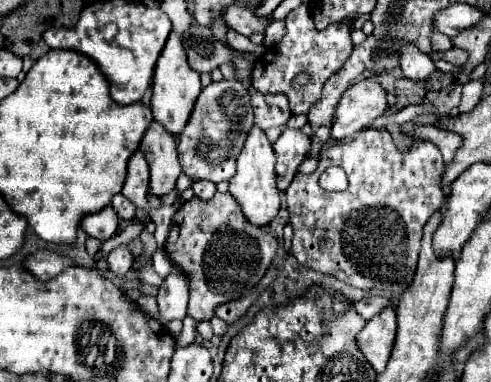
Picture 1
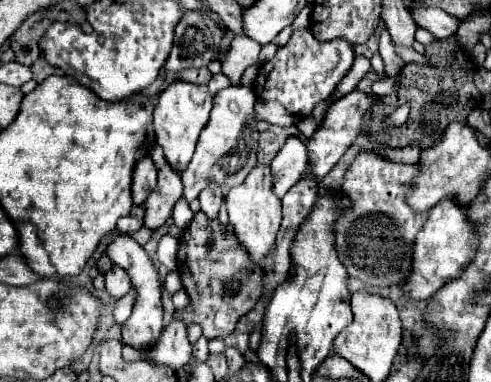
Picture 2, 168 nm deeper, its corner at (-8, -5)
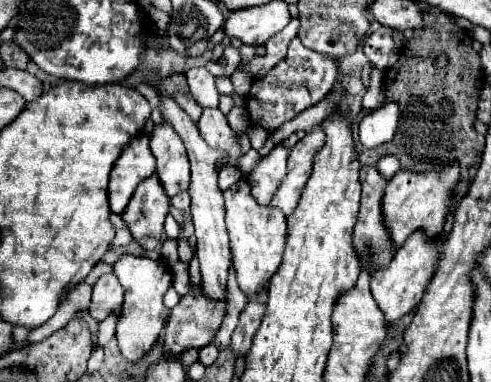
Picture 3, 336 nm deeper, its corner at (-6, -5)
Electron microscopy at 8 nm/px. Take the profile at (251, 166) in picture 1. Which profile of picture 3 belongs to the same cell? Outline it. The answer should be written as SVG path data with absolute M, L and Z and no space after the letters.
M240 178L234 186L224 190L226 200L226 228L230 234L230 250L238 276L238 286L246 296L254 296L264 282L272 278L282 262L286 242L286 216L272 206L260 206L252 192L248 178Z

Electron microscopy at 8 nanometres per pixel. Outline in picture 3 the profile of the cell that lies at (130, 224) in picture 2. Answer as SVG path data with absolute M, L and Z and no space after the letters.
M116 224L116 238L112 240L112 246L126 246L126 244L130 244L134 238L132 238L132 234L130 234L130 230L126 230L126 226L124 224Z

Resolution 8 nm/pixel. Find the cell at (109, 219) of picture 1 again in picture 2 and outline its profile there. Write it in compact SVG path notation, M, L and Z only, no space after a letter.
M118 234L114 238L114 242L108 246L106 254L110 256L110 260L116 266L122 266L126 270L126 274L130 276L130 282L132 282L132 290L136 292L132 316L122 326L122 338L132 348L148 350L148 348L152 348L156 344L156 338L160 338L160 332L162 332L162 300L160 300L160 296L162 296L162 280L158 276L158 268L152 264L152 260L146 254L146 250L126 234Z

